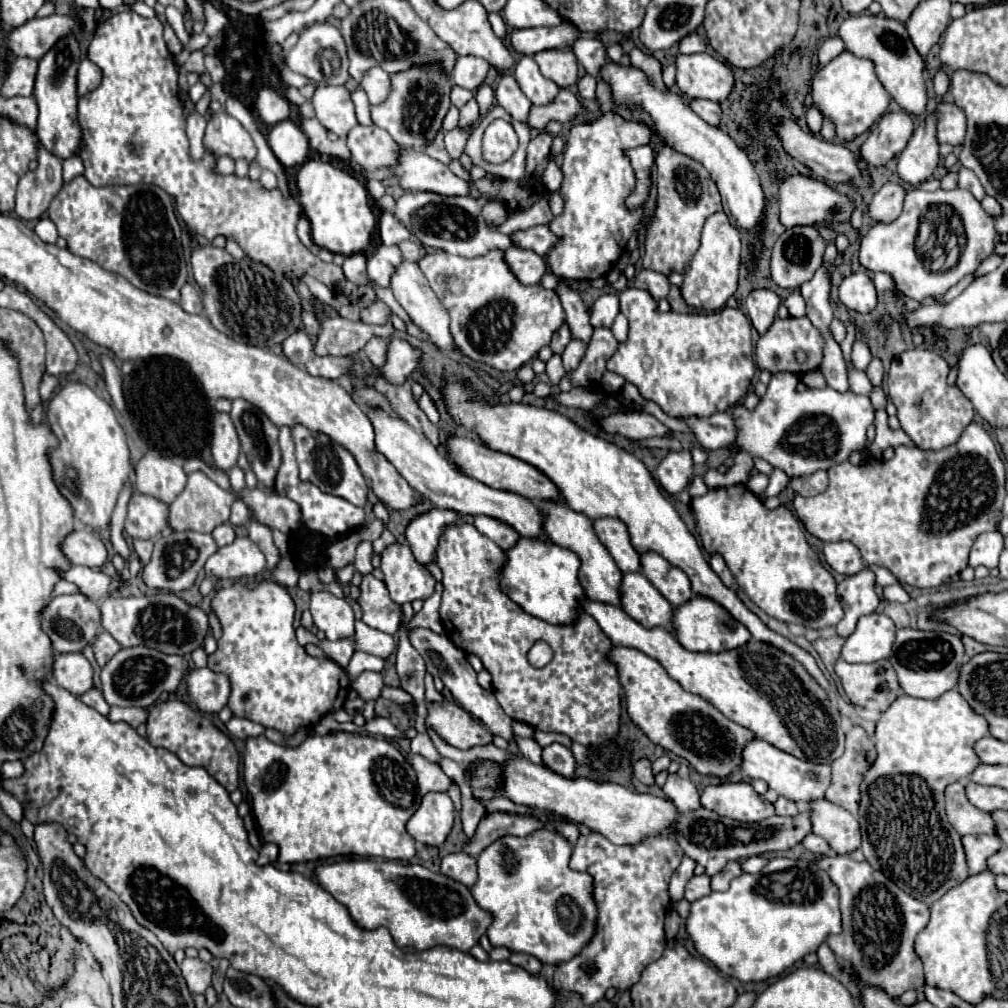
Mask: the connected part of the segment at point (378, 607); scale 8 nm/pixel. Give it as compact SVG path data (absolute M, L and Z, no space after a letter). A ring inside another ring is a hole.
M371 573L363 575L359 605L363 609L363 623L383 633L395 635L401 623L401 607L389 597L383 581L375 579Z

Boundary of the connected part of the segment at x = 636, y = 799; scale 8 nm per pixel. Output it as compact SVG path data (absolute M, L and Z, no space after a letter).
M511 755L501 763L501 795L517 805L537 807L565 821L583 823L591 831L605 835L615 845L633 845L647 835L661 835L671 829L677 817L677 807L667 799L635 793L615 783L597 783L585 777L567 779L545 765L531 763L523 755Z

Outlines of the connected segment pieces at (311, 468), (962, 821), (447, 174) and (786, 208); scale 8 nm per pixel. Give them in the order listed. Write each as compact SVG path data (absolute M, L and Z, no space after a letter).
M303 425L291 427L291 439L295 443L295 459L299 465L299 479L303 479L305 483L315 483L323 493L343 497L357 507L363 507L367 503L369 487L365 483L365 477L363 477L355 457L345 447L341 447L339 443L335 443L333 439L329 439L323 433L309 431Z
M951 783L945 789L945 801L947 801L949 823L955 827L959 835L969 835L969 833L995 835L995 823L991 815L979 811L969 803L969 799L965 797L963 783Z
M423 151L403 153L397 165L397 175L401 177L401 187L407 191L433 191L447 197L469 195L467 181Z
M793 175L785 179L779 187L779 211L781 223L785 227L799 227L799 225L837 225L851 219L853 211L857 209L855 201L847 195L839 193L835 187L827 185L821 179L811 179L803 175Z

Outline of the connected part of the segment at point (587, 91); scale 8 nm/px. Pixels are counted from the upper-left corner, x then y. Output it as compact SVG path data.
M585 75L583 79L579 79L579 95L583 99L593 99L595 97L595 87L597 87L597 79L591 75Z

